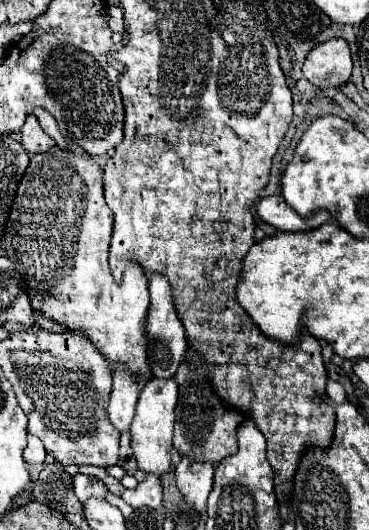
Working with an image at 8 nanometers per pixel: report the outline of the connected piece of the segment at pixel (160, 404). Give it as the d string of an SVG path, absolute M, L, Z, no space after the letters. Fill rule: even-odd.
M152 377L146 381L146 385L140 393L140 399L136 405L136 415L130 425L130 435L132 435L132 449L134 449L134 457L138 461L138 467L144 469L146 473L164 475L170 469L176 401L178 401L178 385L174 379Z

